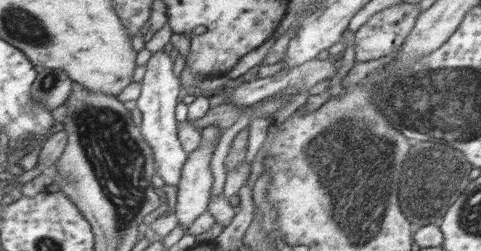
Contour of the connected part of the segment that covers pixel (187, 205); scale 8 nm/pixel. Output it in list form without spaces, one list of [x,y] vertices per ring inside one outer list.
[[[215,123],[200,129],[200,146],[188,155],[182,167],[177,185],[176,216],[186,232],[188,225],[208,209],[213,185],[213,173],[209,163],[223,131]]]

